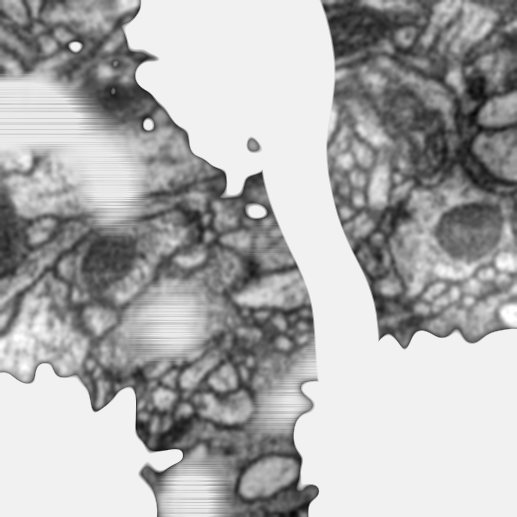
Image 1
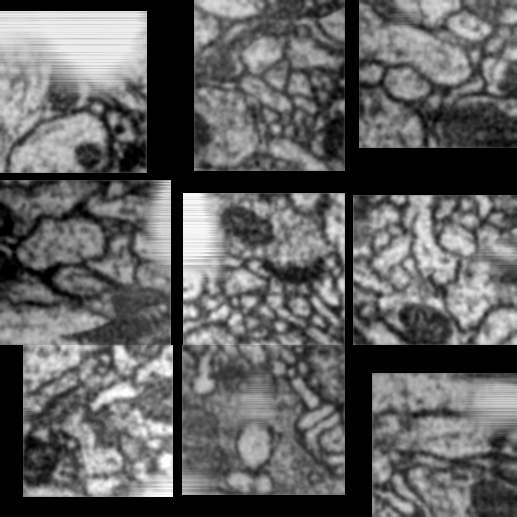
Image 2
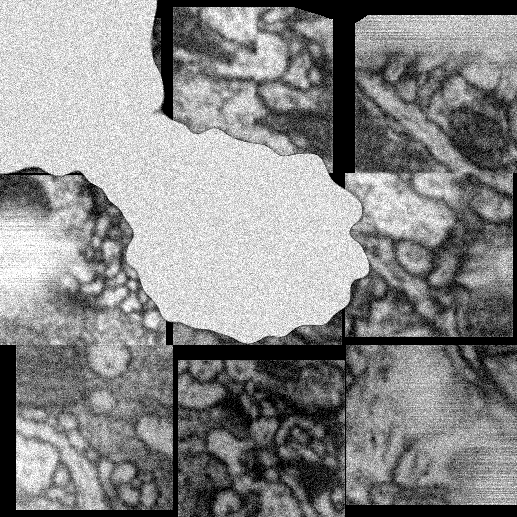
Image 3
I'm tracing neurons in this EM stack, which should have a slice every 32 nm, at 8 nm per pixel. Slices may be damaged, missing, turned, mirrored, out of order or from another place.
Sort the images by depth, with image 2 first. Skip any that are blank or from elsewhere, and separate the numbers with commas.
2, 3, 1

